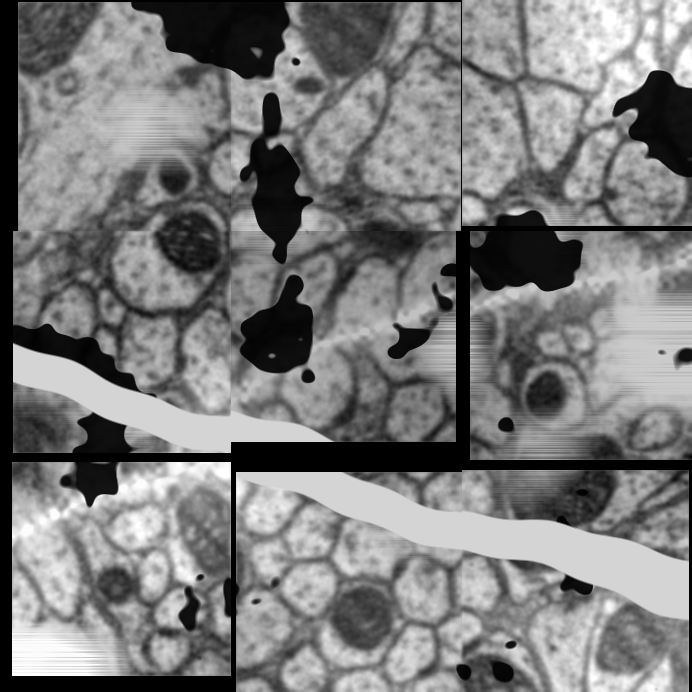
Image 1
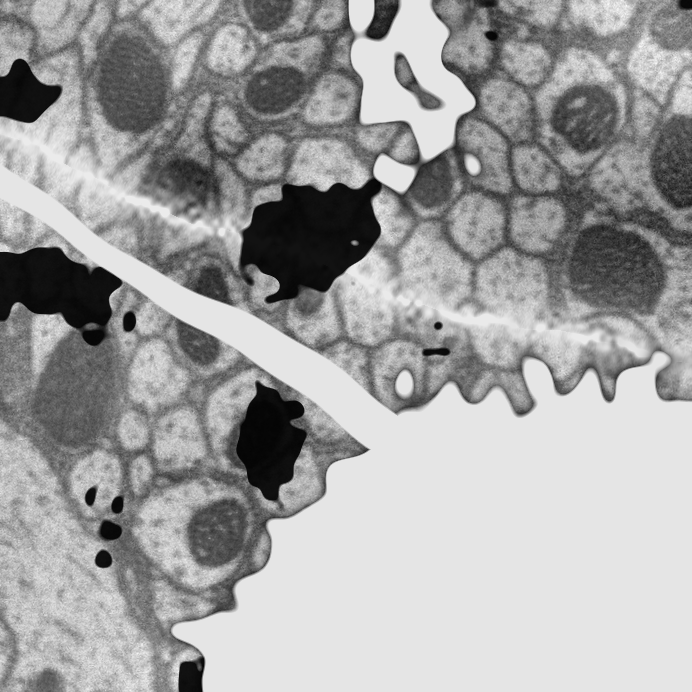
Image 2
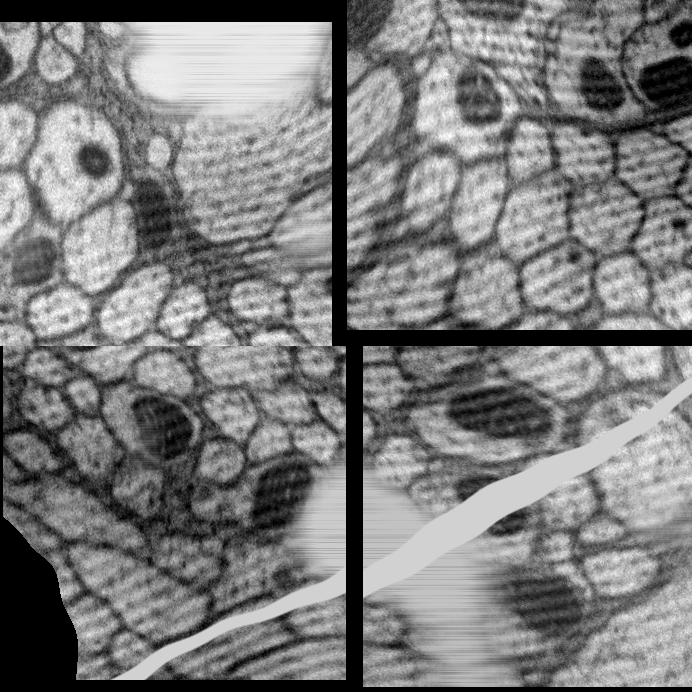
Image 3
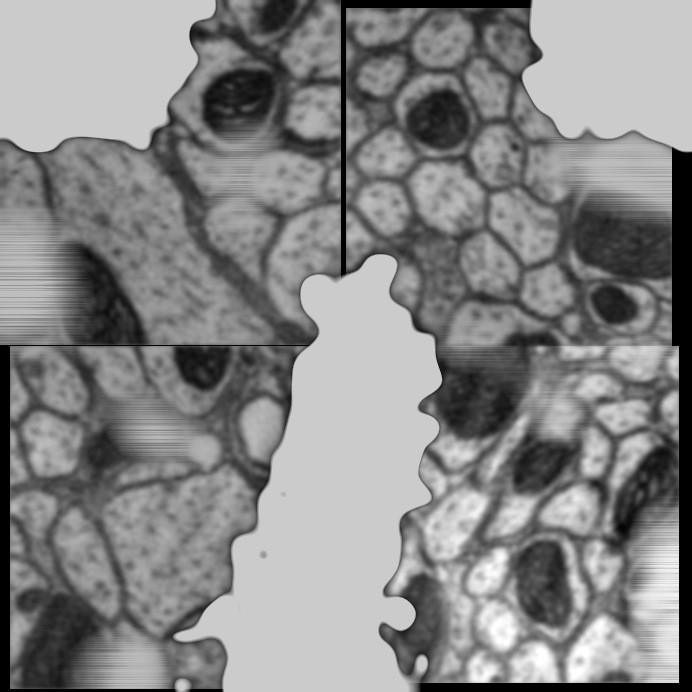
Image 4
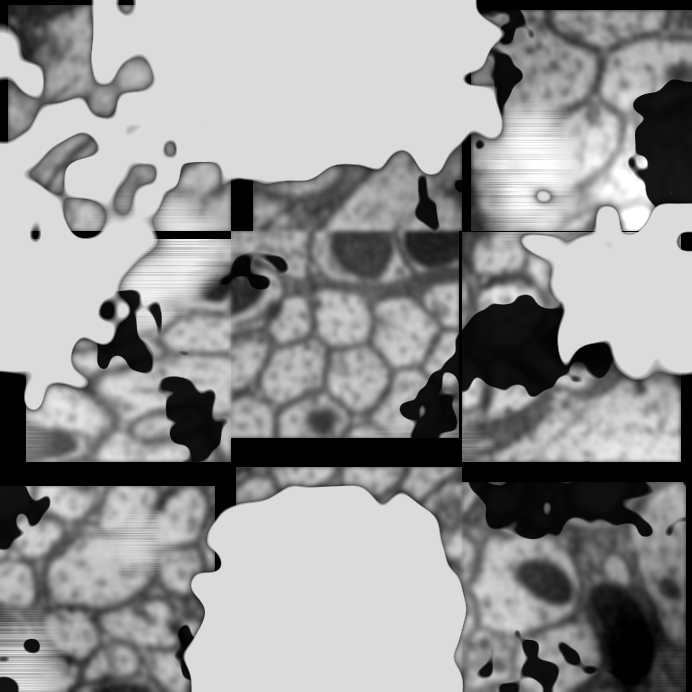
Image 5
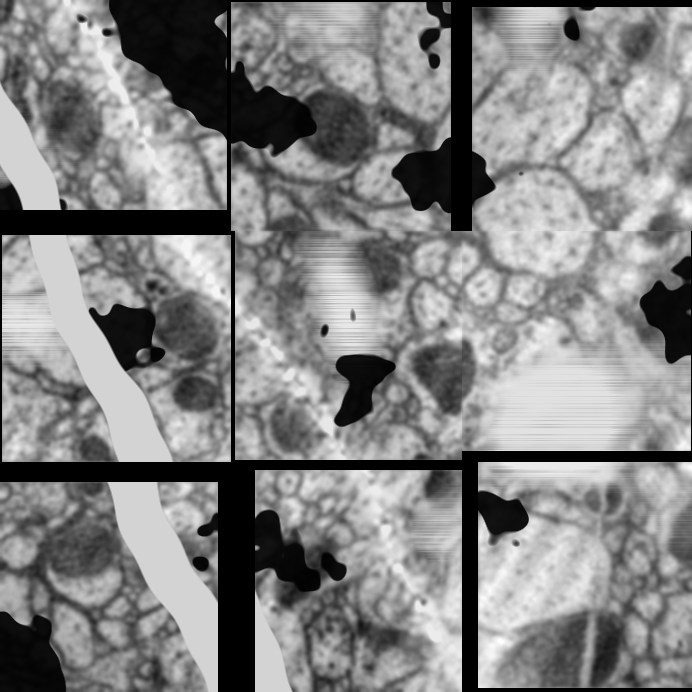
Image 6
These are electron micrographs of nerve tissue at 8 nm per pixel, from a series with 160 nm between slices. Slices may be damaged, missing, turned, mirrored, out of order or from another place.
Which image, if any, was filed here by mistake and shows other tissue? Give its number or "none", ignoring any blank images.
6

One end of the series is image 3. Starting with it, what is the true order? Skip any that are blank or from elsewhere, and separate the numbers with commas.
3, 5, 2, 4, 1

